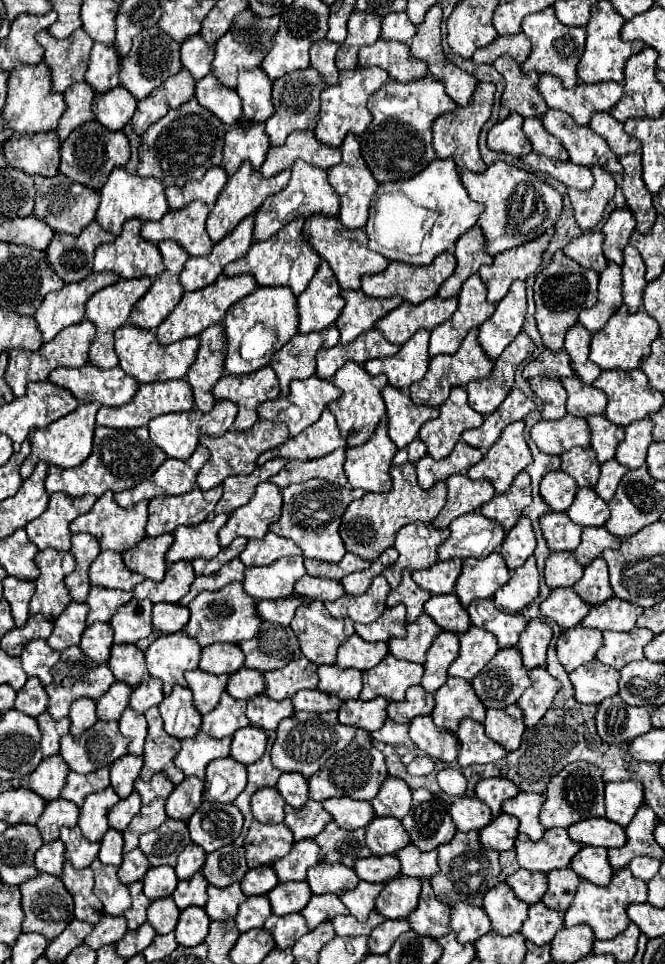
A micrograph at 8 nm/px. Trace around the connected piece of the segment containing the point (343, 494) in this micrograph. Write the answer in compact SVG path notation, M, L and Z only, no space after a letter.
M310 479L300 485L290 485L282 489L282 497L284 497L282 517L270 527L270 531L280 537L292 539L304 551L304 557L338 563L346 553L344 543L338 533L340 519L348 503L352 503L354 499L360 499L362 495L364 495L364 489L352 489L350 485L338 487L322 479Z

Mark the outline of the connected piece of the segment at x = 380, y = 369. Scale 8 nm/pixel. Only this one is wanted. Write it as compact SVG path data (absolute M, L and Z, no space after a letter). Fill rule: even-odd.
M420 329L414 333L414 337L410 337L402 345L402 349L394 357L370 359L364 363L364 369L370 375L386 373L390 385L408 391L408 387L414 381L420 381L428 369L428 361L430 361L428 339L430 339L430 331Z

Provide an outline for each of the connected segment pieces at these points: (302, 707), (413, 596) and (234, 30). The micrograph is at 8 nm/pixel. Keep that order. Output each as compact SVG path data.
M298 691L292 697L294 709L296 711L314 711L314 713L324 713L324 711L336 711L340 707L340 699L332 697L330 693L324 691Z
M408 569L402 571L402 581L396 589L392 589L388 593L388 599L386 599L386 605L388 607L394 607L398 603L402 603L406 607L406 621L416 621L416 617L422 613L424 609L424 603L430 599L432 595L424 589L420 589L414 581L412 581L412 575Z
M250 9L236 15L236 21L232 21L228 33L220 37L216 43L216 57L212 61L212 73L218 77L218 81L230 89L236 87L236 77L240 69L254 69L260 65L260 61L268 55L268 49L272 49L272 37L280 25L280 15L274 17L256 17Z

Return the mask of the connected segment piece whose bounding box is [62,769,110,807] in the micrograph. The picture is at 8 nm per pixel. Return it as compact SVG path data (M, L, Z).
M96 769L96 773L88 773L88 775L80 775L80 773L68 773L66 785L62 789L62 797L76 803L78 807L82 807L86 795L106 789L110 785L110 775L108 769Z

